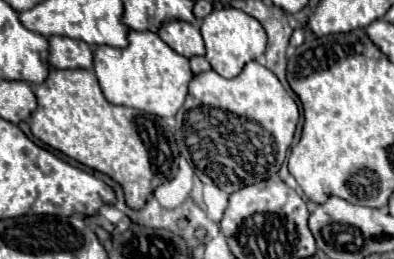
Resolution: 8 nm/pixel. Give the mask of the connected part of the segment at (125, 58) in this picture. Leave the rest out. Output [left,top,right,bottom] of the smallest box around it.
[94,31,194,117]

